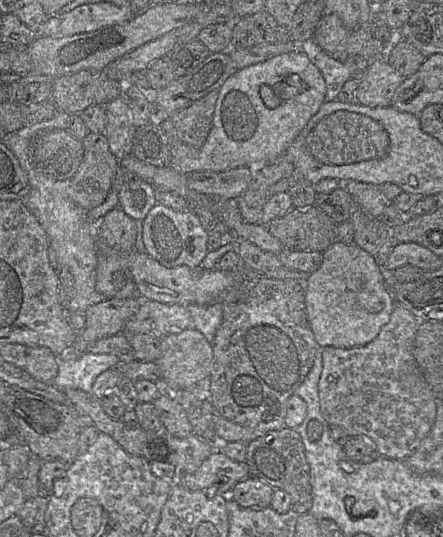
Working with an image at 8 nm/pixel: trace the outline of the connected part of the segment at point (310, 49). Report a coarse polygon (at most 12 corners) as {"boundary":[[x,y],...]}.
{"boundary":[[312,41],[301,46],[325,80],[326,102],[336,101],[347,67]]}

